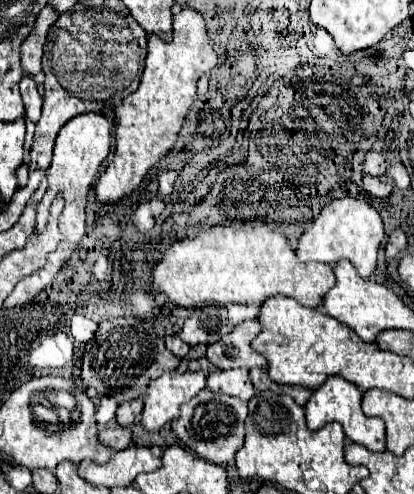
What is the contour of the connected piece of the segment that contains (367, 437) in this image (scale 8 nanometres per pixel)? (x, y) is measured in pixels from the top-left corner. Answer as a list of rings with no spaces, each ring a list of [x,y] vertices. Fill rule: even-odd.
[[[330,376],[322,388],[316,388],[312,392],[312,400],[304,406],[306,410],[306,422],[310,430],[320,430],[330,422],[340,422],[344,426],[346,436],[360,446],[366,446],[372,452],[384,452],[386,450],[386,426],[380,418],[370,418],[362,412],[362,392],[358,390],[356,384],[340,378],[340,376]]]

